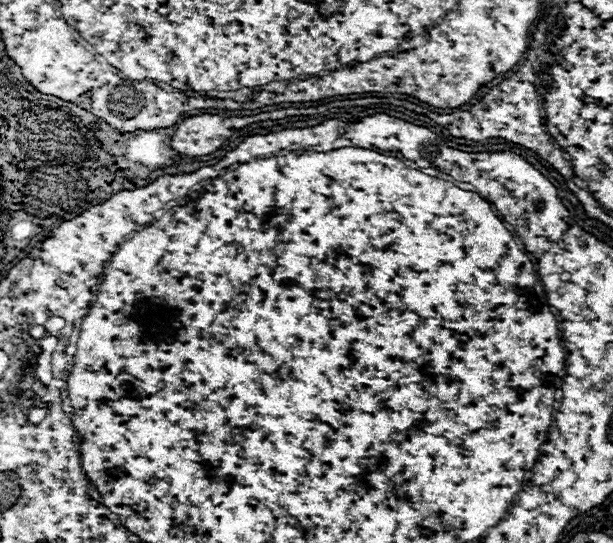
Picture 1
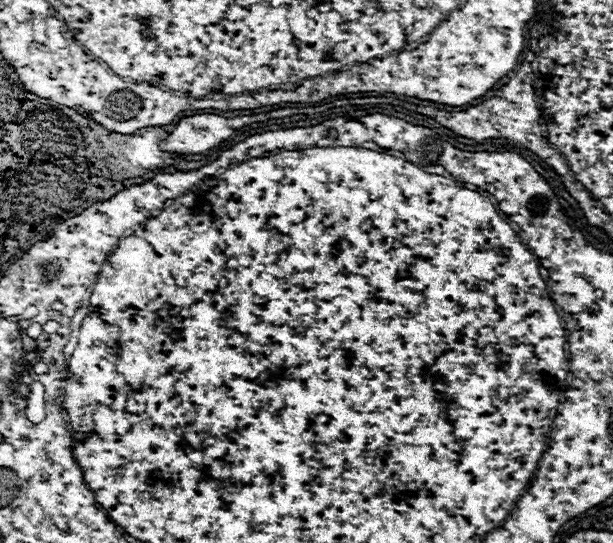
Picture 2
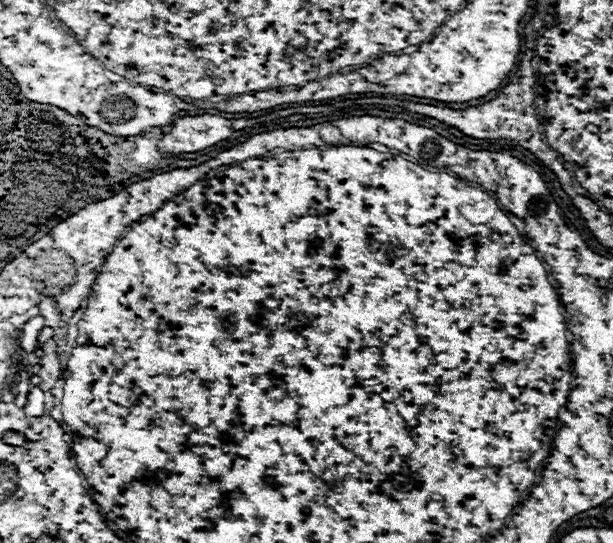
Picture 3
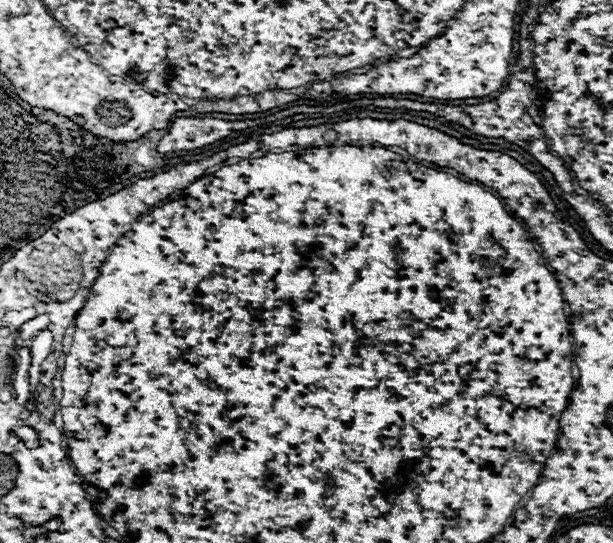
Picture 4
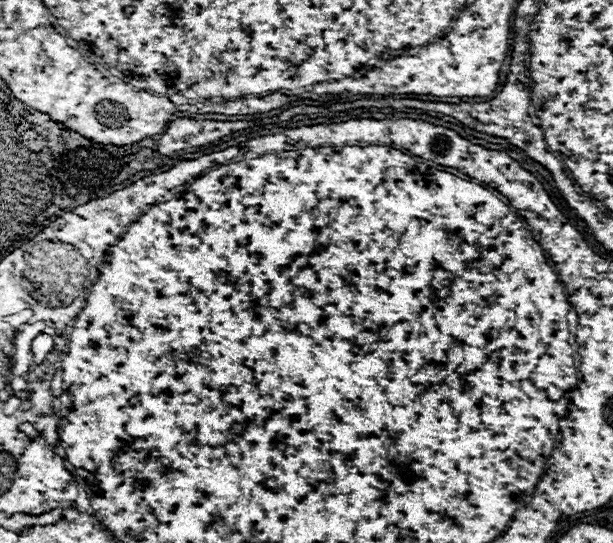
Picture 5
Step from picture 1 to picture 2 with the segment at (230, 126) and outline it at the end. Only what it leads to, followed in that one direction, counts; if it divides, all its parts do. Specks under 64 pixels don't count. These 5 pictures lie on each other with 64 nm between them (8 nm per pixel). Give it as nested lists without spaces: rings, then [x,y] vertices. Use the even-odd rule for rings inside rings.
[[[198,114],[182,118],[172,134],[160,142],[166,152],[178,154],[200,154],[218,146],[222,140],[232,136],[234,130],[252,124],[252,116],[222,118],[216,114]]]

